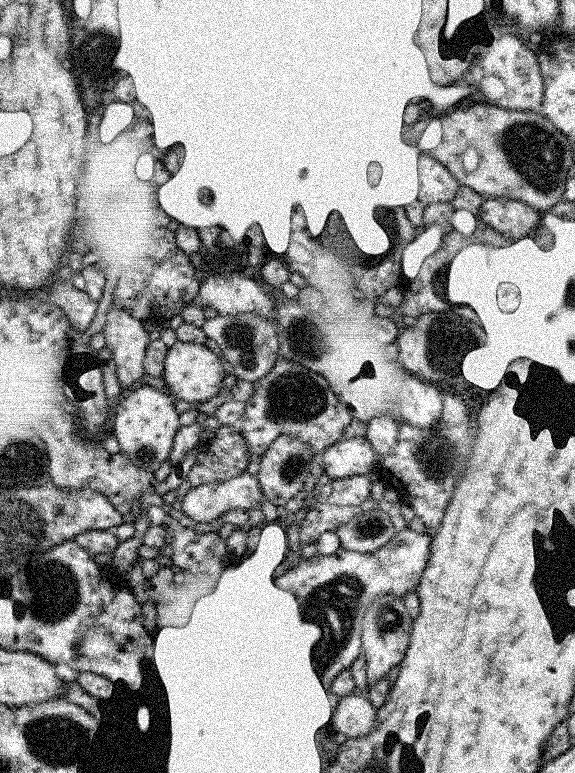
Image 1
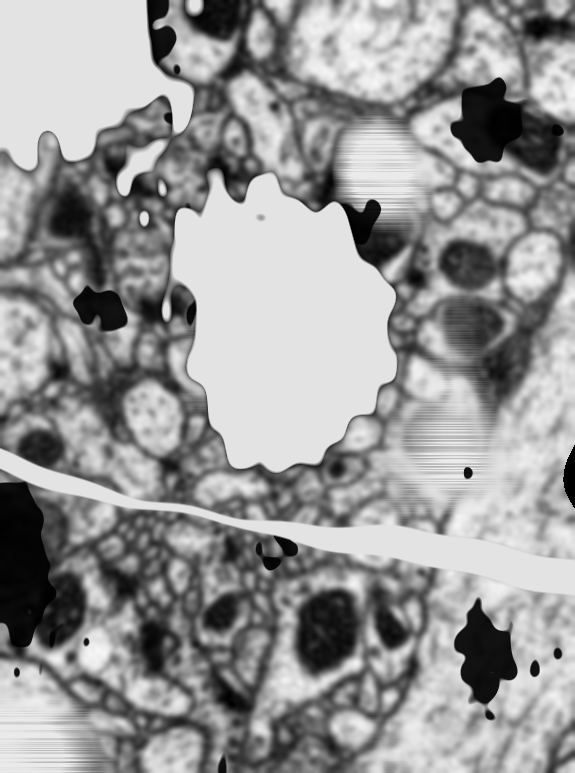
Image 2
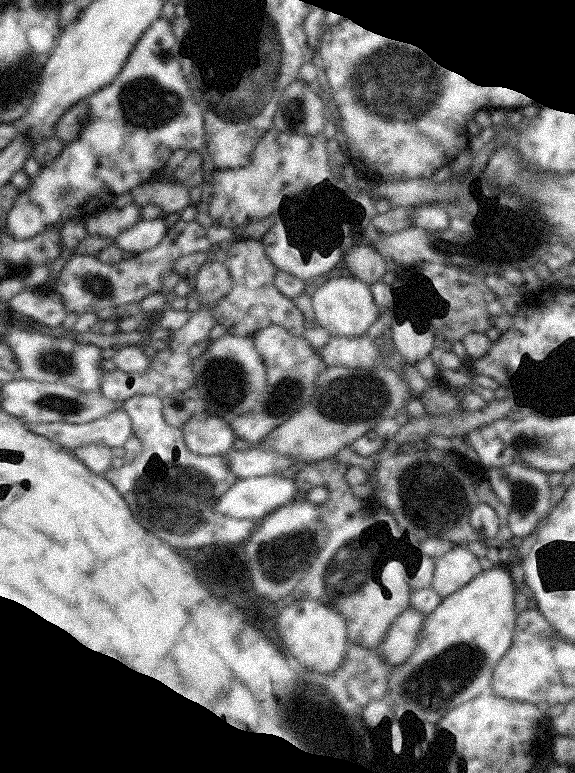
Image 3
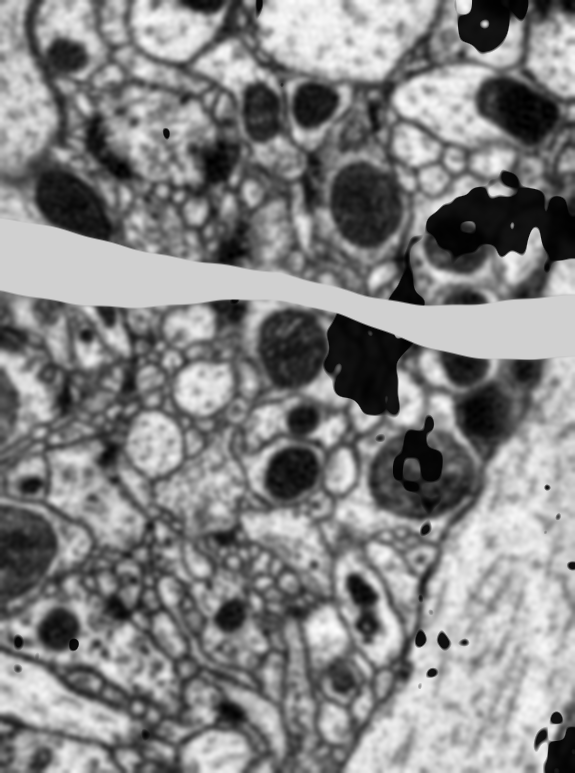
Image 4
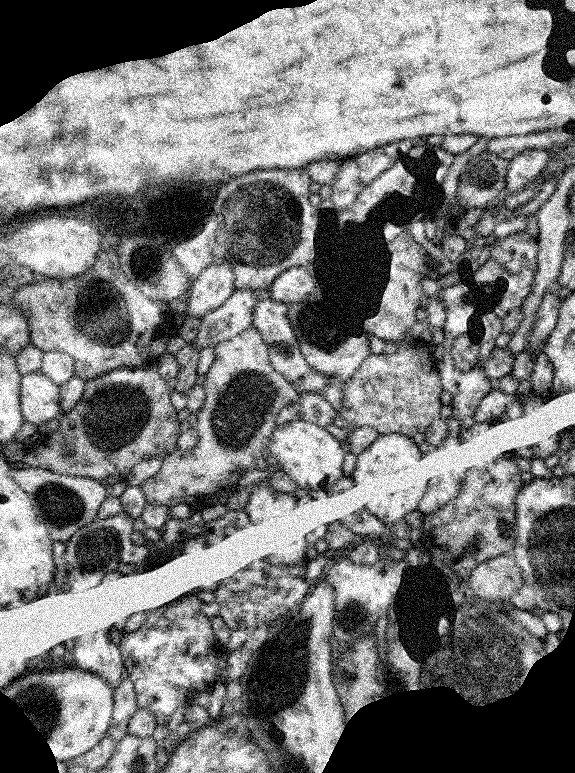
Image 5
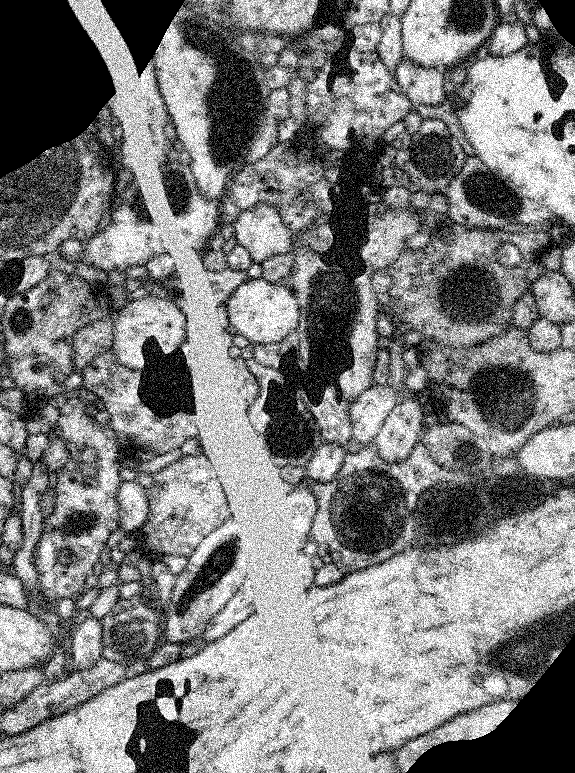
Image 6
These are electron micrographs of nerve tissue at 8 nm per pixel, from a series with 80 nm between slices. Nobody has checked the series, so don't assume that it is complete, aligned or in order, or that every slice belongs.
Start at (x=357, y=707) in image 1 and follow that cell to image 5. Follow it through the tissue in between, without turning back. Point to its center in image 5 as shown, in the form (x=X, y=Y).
(x=523, y=169)

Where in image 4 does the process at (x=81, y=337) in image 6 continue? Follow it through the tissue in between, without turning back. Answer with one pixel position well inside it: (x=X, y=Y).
(x=139, y=486)

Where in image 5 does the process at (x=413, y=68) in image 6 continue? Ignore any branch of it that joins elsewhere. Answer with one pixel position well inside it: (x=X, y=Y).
(x=96, y=546)

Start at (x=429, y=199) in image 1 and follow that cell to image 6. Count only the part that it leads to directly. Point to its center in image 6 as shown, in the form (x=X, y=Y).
(x=557, y=303)

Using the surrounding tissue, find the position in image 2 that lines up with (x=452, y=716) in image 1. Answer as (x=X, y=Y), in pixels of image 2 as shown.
(x=462, y=724)

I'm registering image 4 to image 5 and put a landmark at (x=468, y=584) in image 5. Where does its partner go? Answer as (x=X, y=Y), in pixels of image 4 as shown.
(x=41, y=453)

